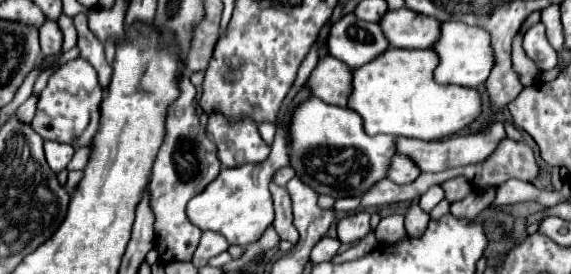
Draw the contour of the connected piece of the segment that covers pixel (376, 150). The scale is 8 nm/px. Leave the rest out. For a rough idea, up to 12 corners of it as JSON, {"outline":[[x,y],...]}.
{"outline":[[317,97],[289,125],[291,167],[317,193],[387,179],[397,137]]}

